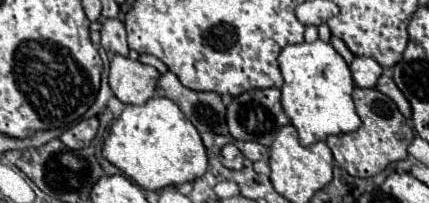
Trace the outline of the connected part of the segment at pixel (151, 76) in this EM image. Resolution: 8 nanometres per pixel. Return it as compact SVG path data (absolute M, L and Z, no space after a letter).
M112 56L110 60L110 88L124 104L144 104L154 96L160 72L138 60L126 56Z

